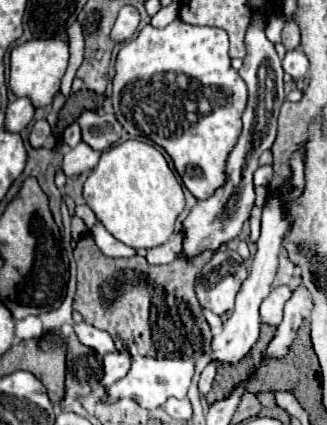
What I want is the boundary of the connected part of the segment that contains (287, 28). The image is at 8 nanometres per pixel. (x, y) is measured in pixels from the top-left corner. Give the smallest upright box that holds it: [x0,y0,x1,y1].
[282,21,300,51]

